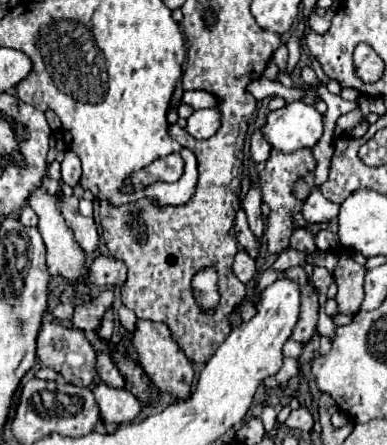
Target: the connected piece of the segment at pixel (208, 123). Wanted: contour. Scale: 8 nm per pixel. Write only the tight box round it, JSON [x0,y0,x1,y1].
[185,108,221,138]

